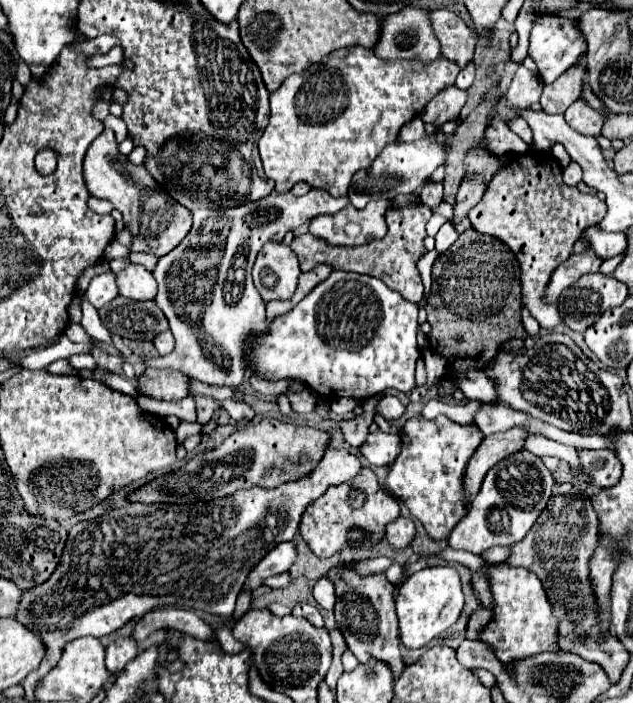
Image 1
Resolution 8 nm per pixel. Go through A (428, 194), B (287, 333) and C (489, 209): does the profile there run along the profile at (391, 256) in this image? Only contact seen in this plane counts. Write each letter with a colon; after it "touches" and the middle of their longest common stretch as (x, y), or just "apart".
A: touches (426, 206)
B: touches (380, 280)
C: apart

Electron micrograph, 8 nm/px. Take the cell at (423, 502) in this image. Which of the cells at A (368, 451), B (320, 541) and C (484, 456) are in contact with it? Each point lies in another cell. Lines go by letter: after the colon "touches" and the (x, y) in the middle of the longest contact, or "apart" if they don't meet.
A: touches (399, 450)
B: touches (389, 493)
C: touches (466, 469)

